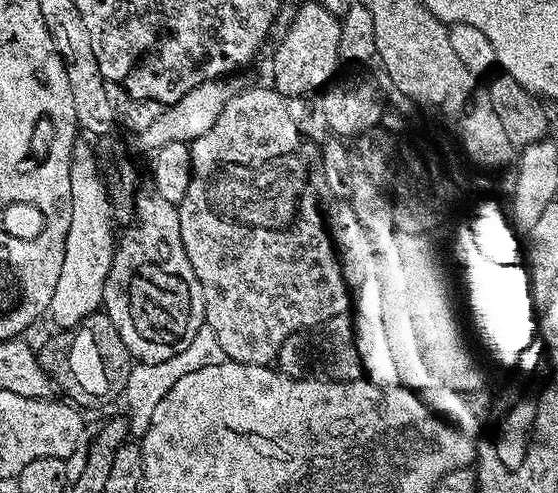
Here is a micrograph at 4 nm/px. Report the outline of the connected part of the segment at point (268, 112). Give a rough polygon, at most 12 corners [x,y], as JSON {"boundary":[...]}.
{"boundary":[[269,85],[190,143],[180,240],[229,361],[351,309],[364,251]]}

